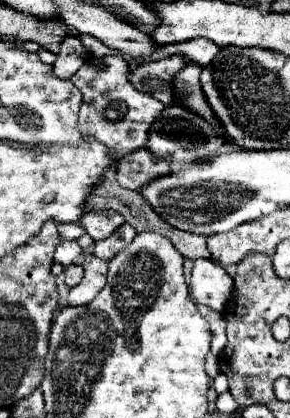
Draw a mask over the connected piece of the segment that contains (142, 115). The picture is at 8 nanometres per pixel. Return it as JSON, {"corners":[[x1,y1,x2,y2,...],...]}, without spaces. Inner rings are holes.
{"corners":[[121,53,91,57,85,65,71,77,73,85,83,93,83,103,79,111,79,131,83,137,95,137,105,143,113,157,121,159,127,153,143,147,147,143,149,131,157,115,165,109,165,105,151,95,139,93,129,83,129,63]]}

